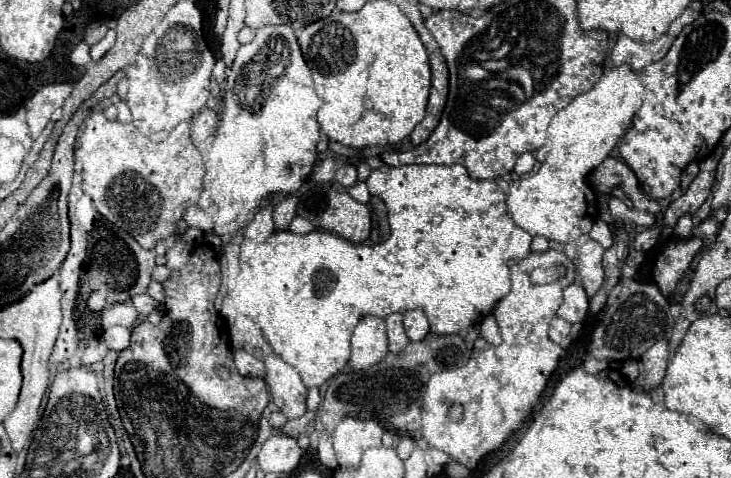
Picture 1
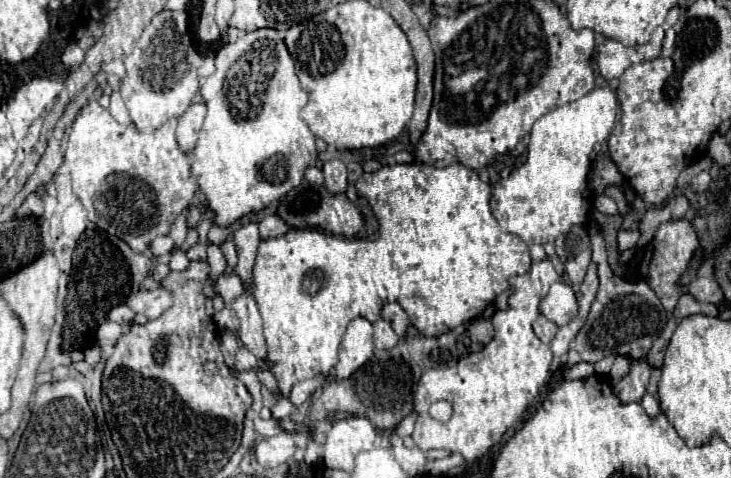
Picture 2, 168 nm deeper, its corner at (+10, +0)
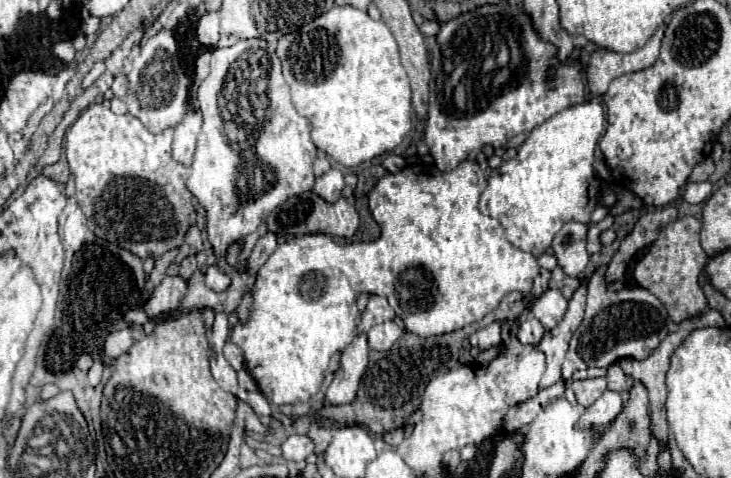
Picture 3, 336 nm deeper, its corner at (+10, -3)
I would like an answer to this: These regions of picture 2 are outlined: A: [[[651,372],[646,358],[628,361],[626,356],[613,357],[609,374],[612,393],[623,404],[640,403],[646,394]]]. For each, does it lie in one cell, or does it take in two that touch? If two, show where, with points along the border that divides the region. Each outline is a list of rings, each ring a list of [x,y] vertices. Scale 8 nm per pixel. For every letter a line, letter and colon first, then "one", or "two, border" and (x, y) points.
A: two, border (631, 361), (628, 373), (612, 385)

